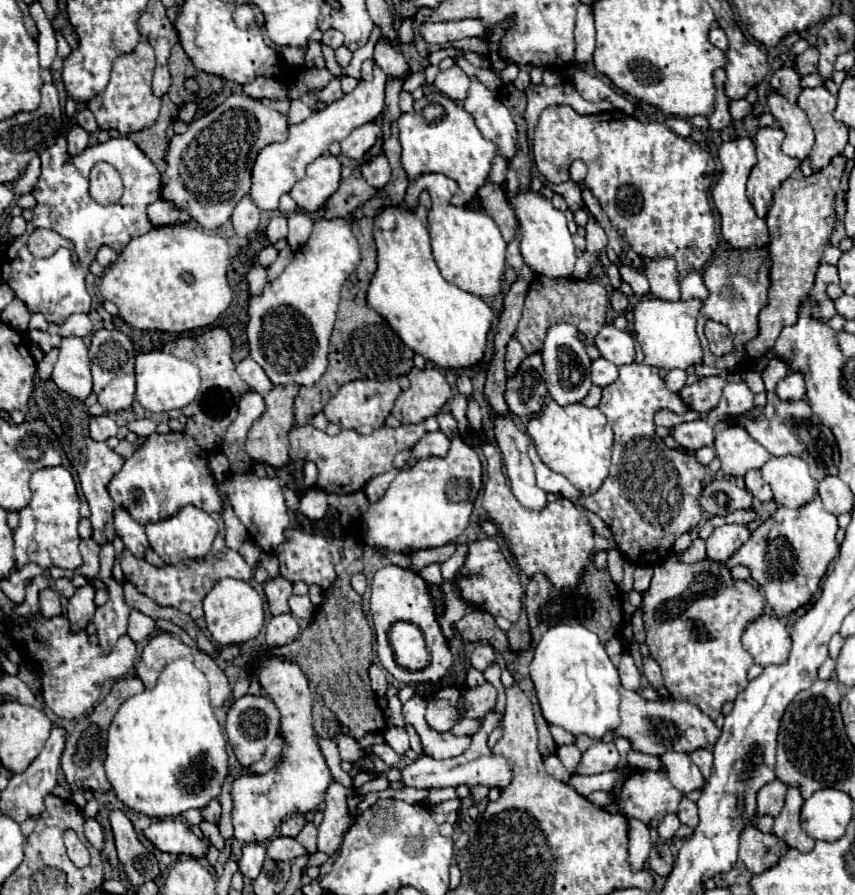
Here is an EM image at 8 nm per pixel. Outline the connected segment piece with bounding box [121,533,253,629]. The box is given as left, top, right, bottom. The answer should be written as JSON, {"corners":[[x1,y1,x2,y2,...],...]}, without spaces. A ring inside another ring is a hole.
{"corners":[[219,533,215,537,213,549,205,557,185,559,185,561,175,563,175,565,163,565,163,567,149,565,145,559,139,559,133,553,129,553,127,549,123,549,121,569,125,573,125,579,129,583,133,583,139,593,147,595,149,599,153,599,161,607,175,607,175,609,191,615,201,629,205,629,203,597,211,591,213,583,217,583,225,577,233,577,233,579,241,579,241,581,249,581,253,577,253,569,245,563,245,559,237,551,231,551,229,547,225,547,223,533]]}

